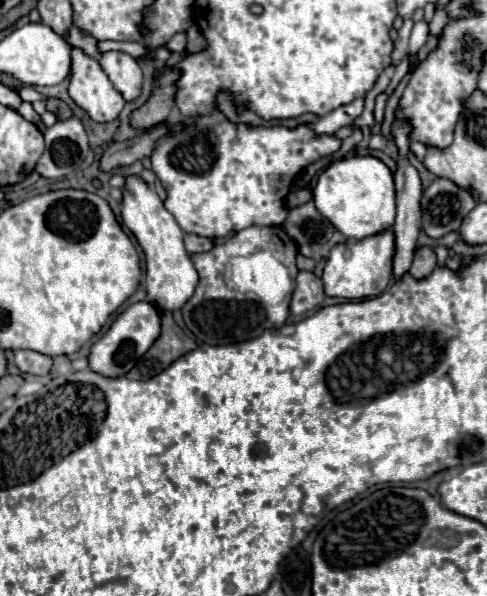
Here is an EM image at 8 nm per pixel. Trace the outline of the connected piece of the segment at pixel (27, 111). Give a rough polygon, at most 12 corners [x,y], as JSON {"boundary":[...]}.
{"boundary":[[22,102],[20,112],[28,122],[40,130],[40,116],[34,112],[30,102]]}

